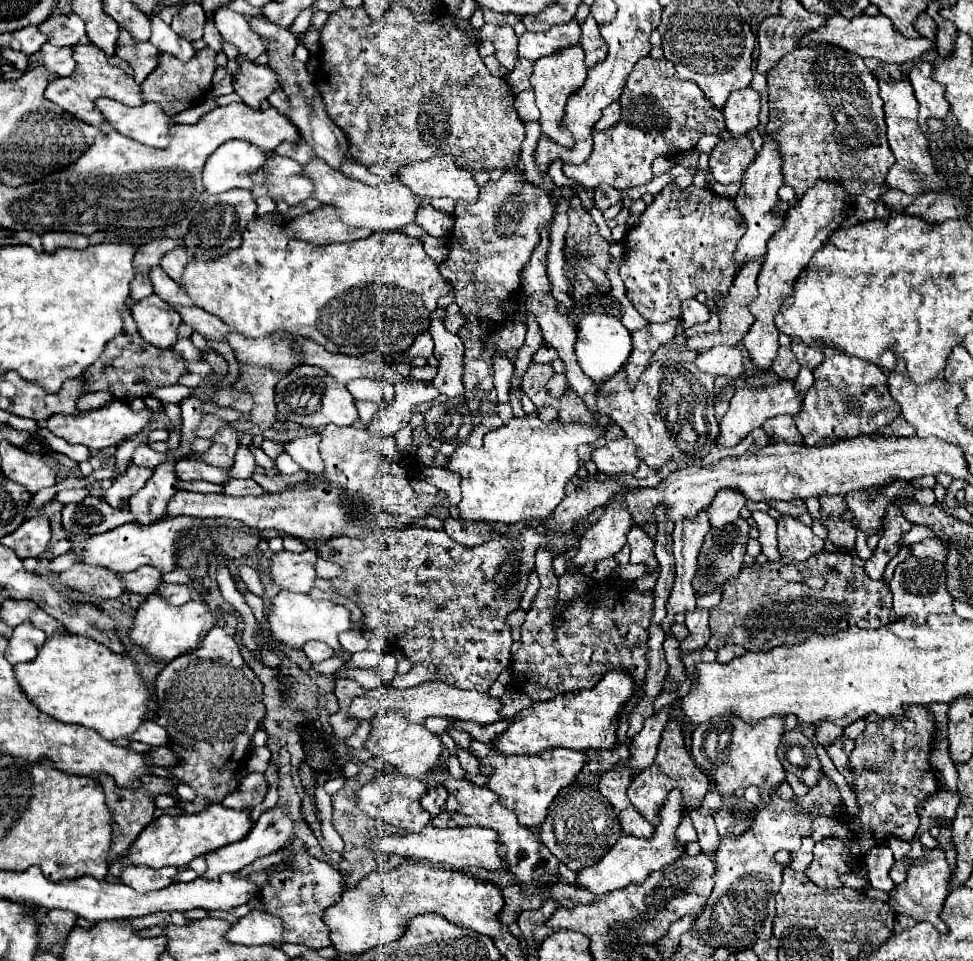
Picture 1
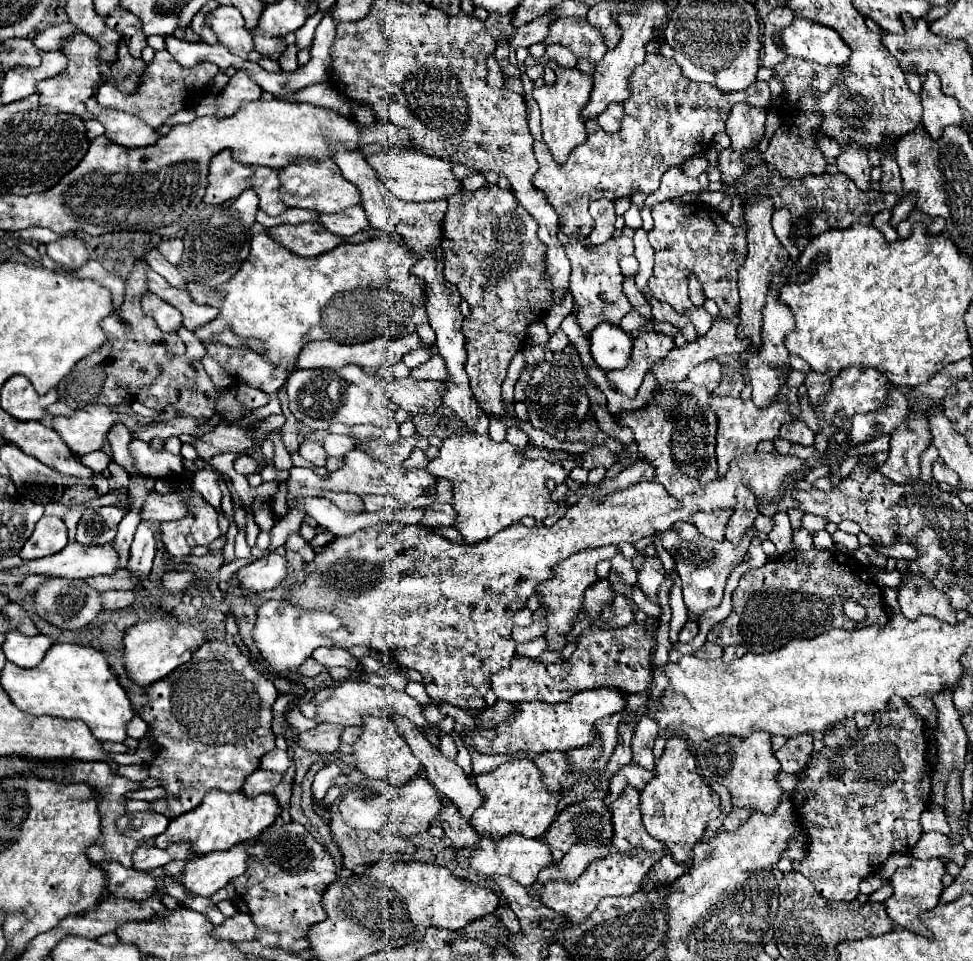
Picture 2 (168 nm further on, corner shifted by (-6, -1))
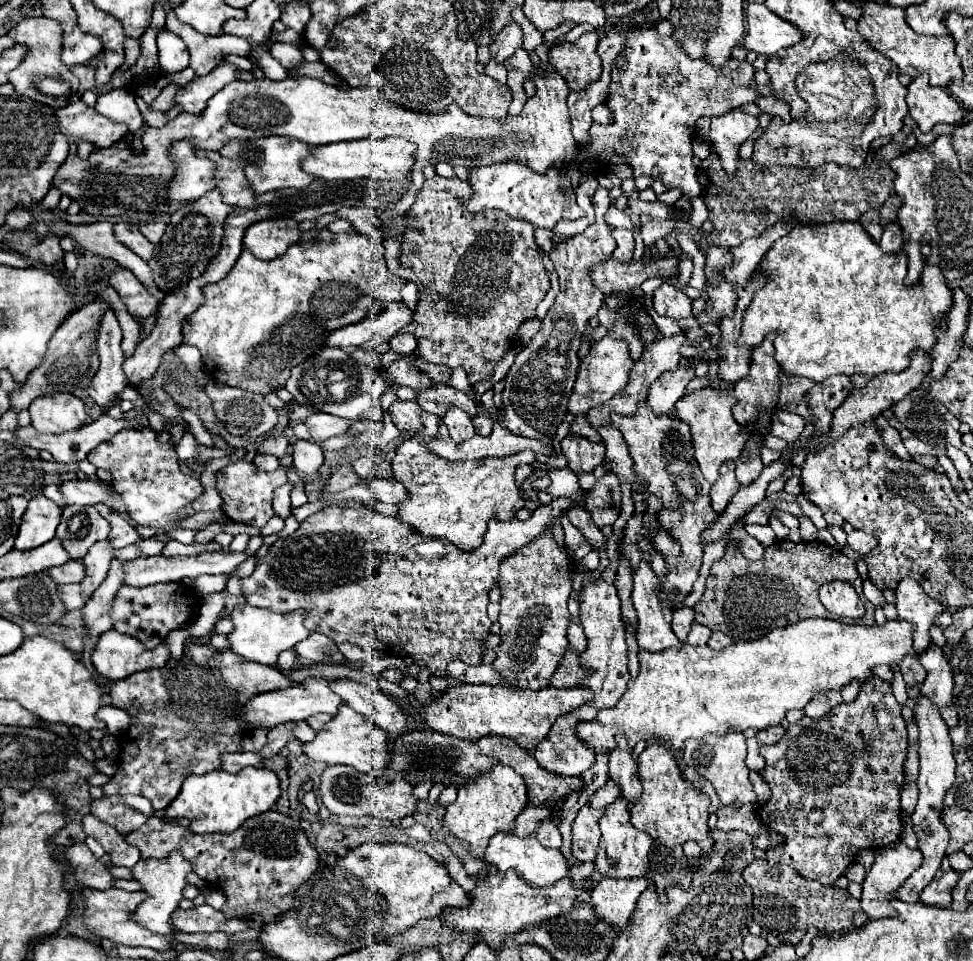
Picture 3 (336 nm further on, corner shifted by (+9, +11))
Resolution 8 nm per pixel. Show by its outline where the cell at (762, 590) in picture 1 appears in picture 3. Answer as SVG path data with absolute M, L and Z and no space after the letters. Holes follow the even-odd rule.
M775 541L759 561L751 563L733 545L727 545L725 555L711 565L705 593L695 605L695 621L729 635L733 641L761 639L775 627L817 615L827 617L827 609L819 603L819 587L835 579L845 579L855 585L859 595L863 593L855 563L835 547L825 545L823 549L821 541Z

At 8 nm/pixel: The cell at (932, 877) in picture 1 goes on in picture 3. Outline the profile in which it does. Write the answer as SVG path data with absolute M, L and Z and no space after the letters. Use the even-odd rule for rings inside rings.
M897 841L893 845L881 847L875 851L875 863L865 873L863 881L863 893L861 893L861 909L869 915L869 919L881 919L881 917L895 917L895 909L891 907L891 893L903 885L903 881L921 865L923 855L917 849L909 849L903 841Z

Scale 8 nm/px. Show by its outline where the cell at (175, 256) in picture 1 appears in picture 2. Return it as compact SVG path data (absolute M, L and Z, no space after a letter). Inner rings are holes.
M168 239L168 241L162 241L162 243L158 245L158 251L160 251L172 265L180 265L184 247L182 247L182 241L180 241L180 239Z

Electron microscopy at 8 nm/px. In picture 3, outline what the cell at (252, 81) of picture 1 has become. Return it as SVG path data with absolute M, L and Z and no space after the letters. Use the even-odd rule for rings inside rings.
M223 63L219 65L217 69L213 69L209 75L205 77L195 77L189 85L181 87L177 93L175 93L175 105L181 107L181 111L185 113L193 113L193 115L199 115L205 107L207 107L207 101L217 93L221 91L227 83L235 81L235 73L239 69L235 69L233 65L229 63Z

